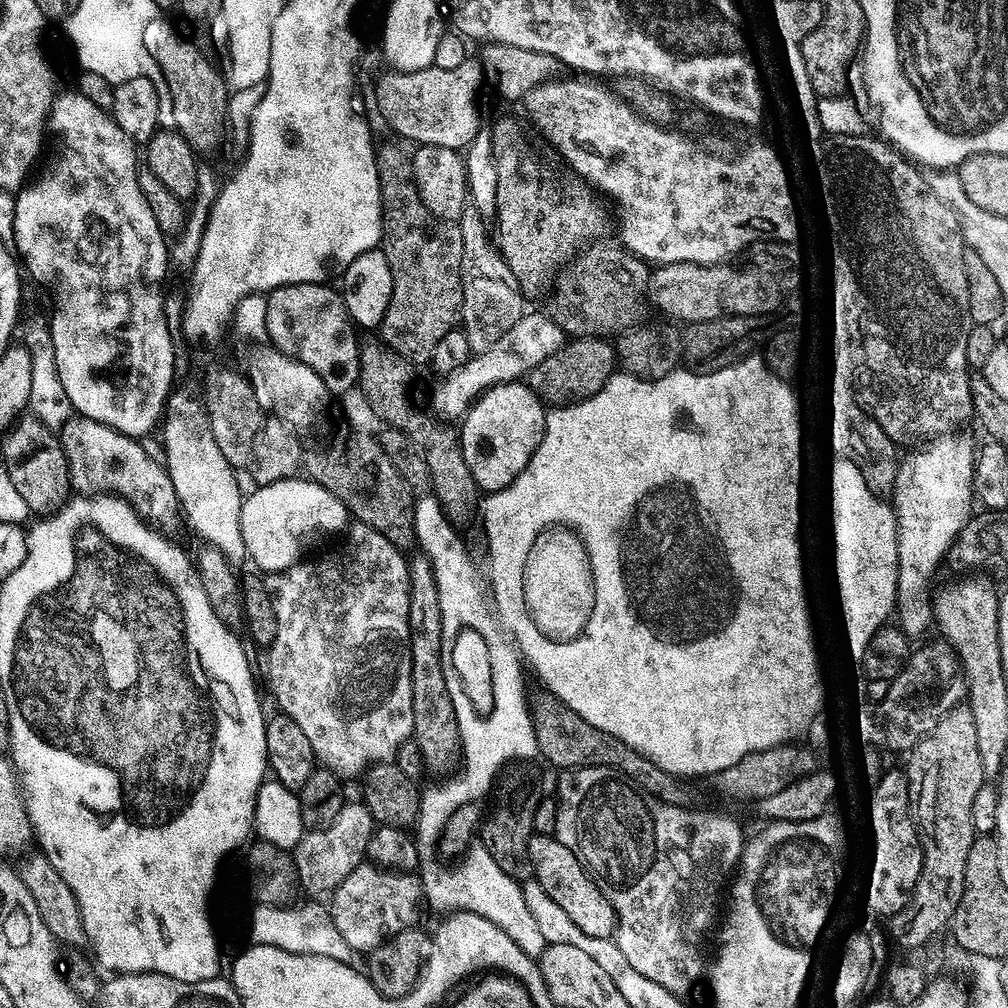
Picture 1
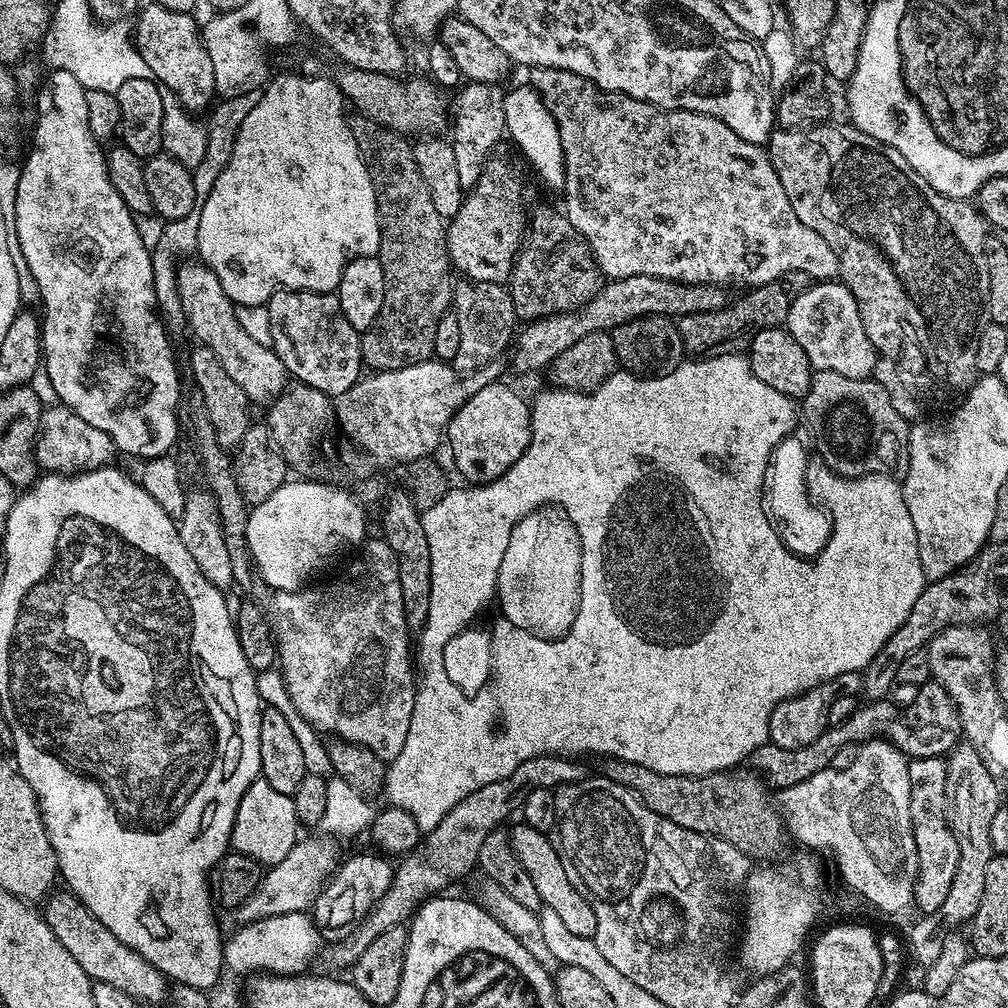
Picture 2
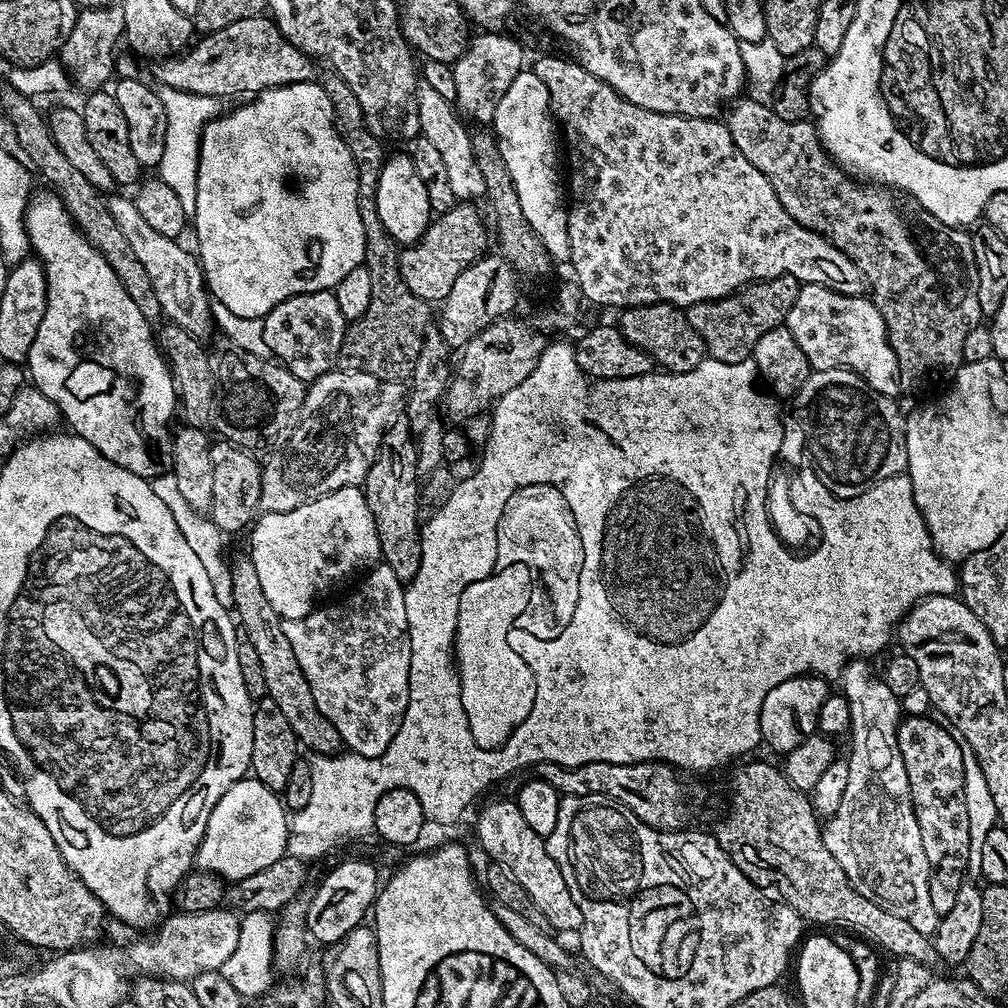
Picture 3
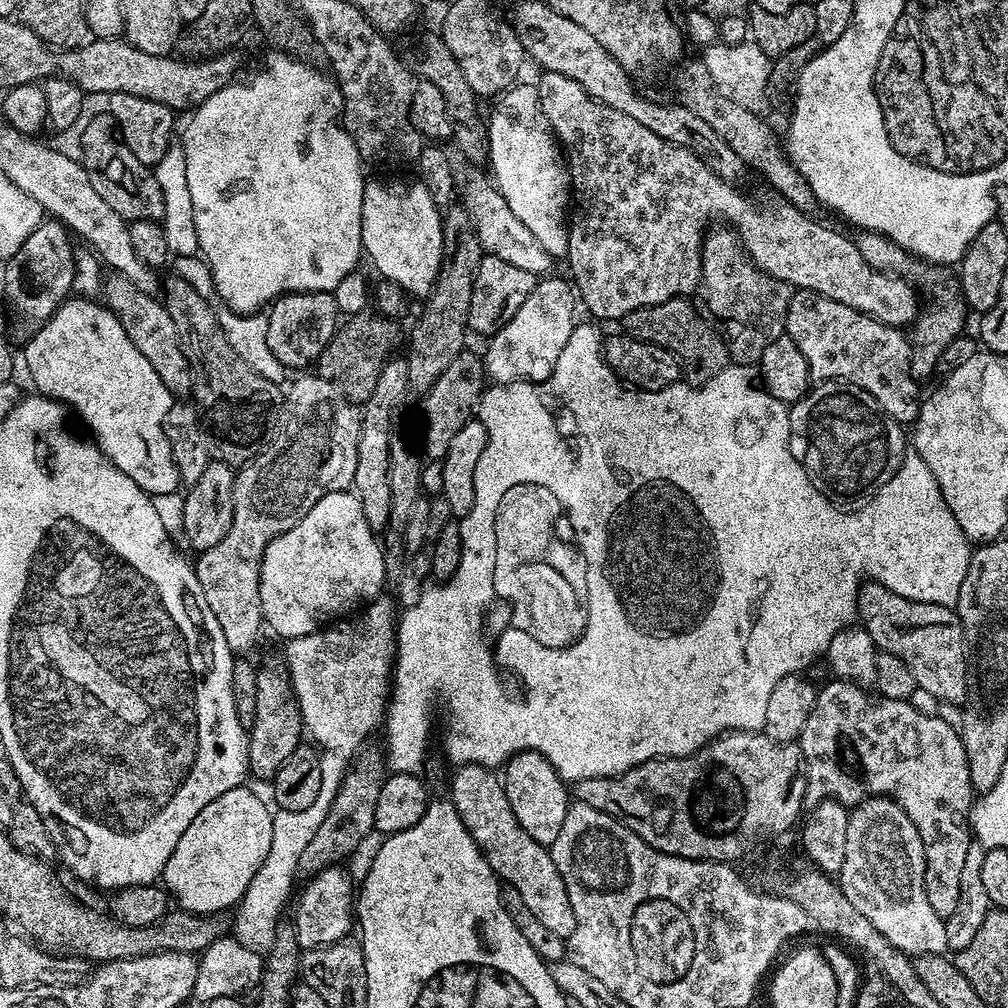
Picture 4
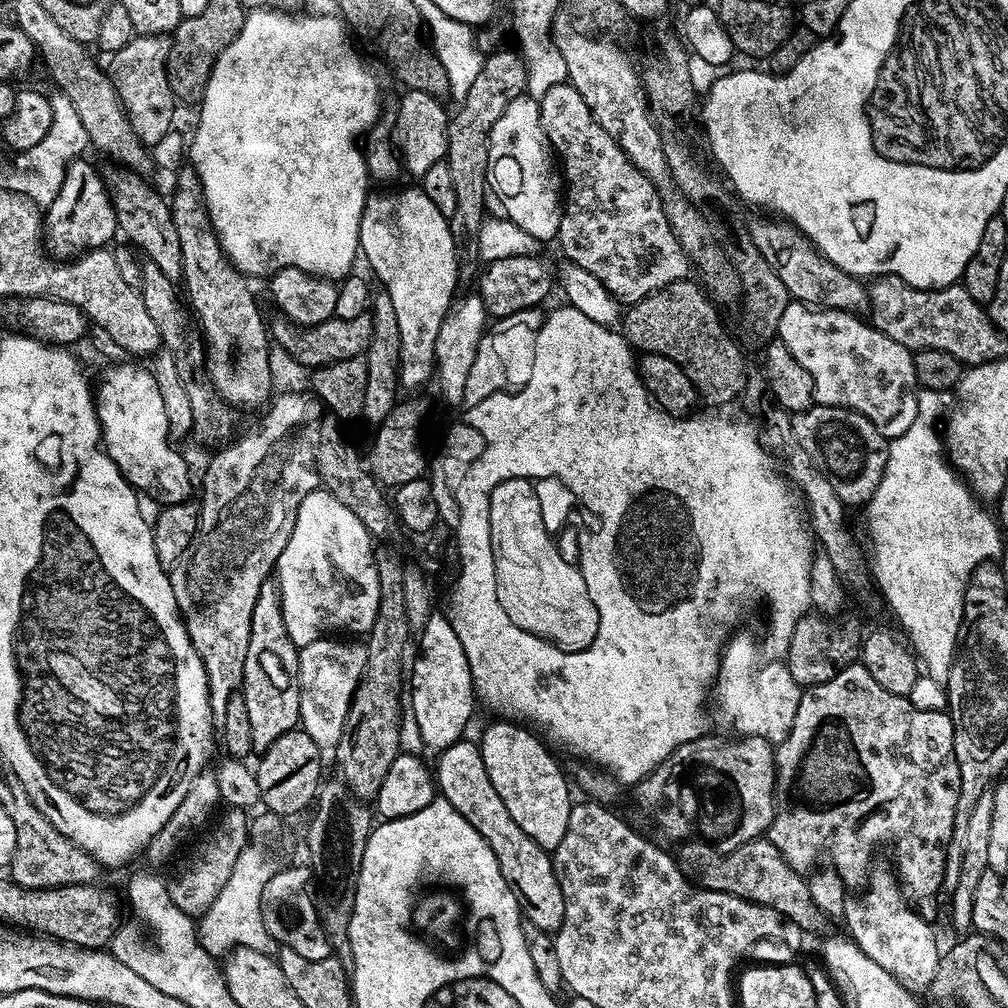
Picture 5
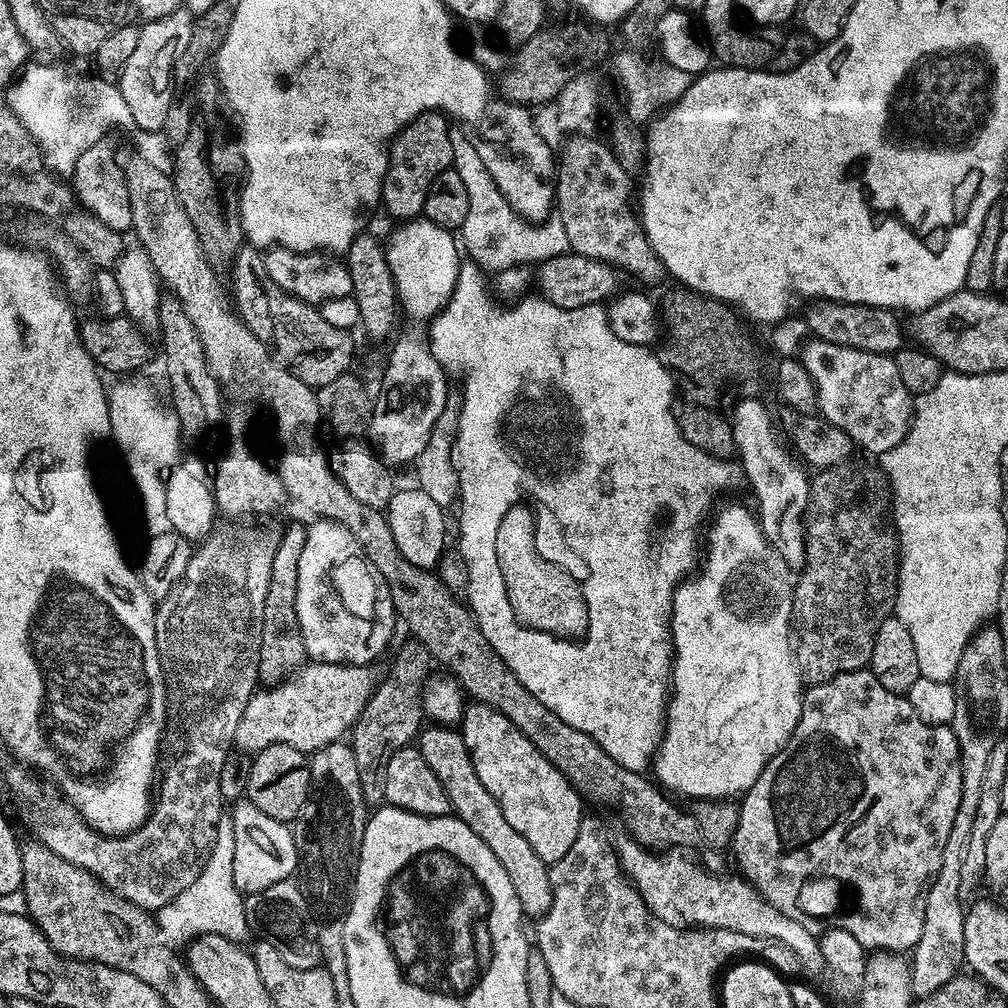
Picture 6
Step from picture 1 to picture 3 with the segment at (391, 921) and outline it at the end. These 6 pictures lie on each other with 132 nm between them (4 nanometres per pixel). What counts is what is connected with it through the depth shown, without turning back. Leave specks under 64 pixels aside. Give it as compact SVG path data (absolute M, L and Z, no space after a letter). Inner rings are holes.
M344 860L321 884L318 884L314 898L310 902L308 934L320 944L339 945L351 928L365 923L364 915L369 915L378 891L376 868L364 860Z

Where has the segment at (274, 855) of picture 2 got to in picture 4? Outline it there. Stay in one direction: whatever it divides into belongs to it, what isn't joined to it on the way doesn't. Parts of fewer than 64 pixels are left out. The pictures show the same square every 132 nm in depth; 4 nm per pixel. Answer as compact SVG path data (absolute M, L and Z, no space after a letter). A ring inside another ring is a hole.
M243 787L228 788L226 793L213 797L198 812L198 817L182 829L182 838L178 840L174 853L170 854L161 872L163 887L173 901L178 902L177 907L181 911L217 915L235 907L266 860L273 837L273 813L256 793Z

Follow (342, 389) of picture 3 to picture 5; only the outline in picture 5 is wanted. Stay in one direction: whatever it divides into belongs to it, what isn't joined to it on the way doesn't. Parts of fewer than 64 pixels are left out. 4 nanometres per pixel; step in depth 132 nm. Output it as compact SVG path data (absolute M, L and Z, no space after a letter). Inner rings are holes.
M311 391L280 392L271 401L267 411L263 413L263 415L265 414L264 425L253 436L248 436L245 440L238 441L237 444L232 442L227 446L221 447L219 450L213 451L211 453L213 456L209 458L208 465L204 468L204 501L199 501L198 504L200 526L195 540L188 547L188 551L185 552L184 557L177 564L171 565L170 575L172 577L172 589L174 590L176 604L180 607L180 614L184 618L188 637L192 639L194 650L202 658L202 666L206 670L208 697L210 698L213 717L219 718L223 716L226 710L226 702L230 702L230 698L237 695L238 689L243 685L244 667L246 666L246 646L250 646L250 618L254 618L254 602L258 602L258 590L262 590L262 582L266 582L273 575L282 550L286 550L286 542L290 542L290 534L294 530L294 522L296 521L298 506L302 502L302 498L306 498L306 494L317 491L318 475L314 467L313 457L308 454L304 456L304 452L300 448L292 448L292 439L295 438L296 431L299 428L304 428L307 424L312 423L315 425L321 419L322 414L320 412L322 413L322 405Z

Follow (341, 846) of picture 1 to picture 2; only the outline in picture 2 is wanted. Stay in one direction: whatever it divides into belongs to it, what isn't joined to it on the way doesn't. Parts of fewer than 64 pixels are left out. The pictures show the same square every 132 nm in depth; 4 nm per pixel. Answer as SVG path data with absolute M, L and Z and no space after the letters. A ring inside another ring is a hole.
M317 836L308 840L298 840L292 850L279 863L274 864L262 875L254 894L234 910L236 924L250 924L255 920L277 917L278 914L300 913L309 911L320 894L321 889L331 879L339 867L339 844L333 837Z

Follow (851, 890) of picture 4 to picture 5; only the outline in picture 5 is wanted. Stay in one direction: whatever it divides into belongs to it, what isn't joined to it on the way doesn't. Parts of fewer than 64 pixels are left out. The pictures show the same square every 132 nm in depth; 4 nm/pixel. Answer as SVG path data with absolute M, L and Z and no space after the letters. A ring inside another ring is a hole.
M880 868L875 872L876 869L867 877L864 897L847 909L847 931L856 945L895 980L912 990L931 989L942 955L942 948L936 945L933 925L924 920L915 907L910 906L895 871L887 872Z

